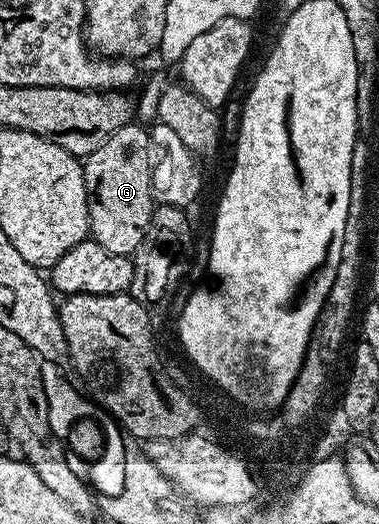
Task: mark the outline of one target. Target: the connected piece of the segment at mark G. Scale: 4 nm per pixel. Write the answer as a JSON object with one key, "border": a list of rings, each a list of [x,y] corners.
{"border":[[[129,122],[84,158],[92,240],[115,255],[133,256],[147,233],[155,202],[150,187],[150,139],[145,127]]]}

